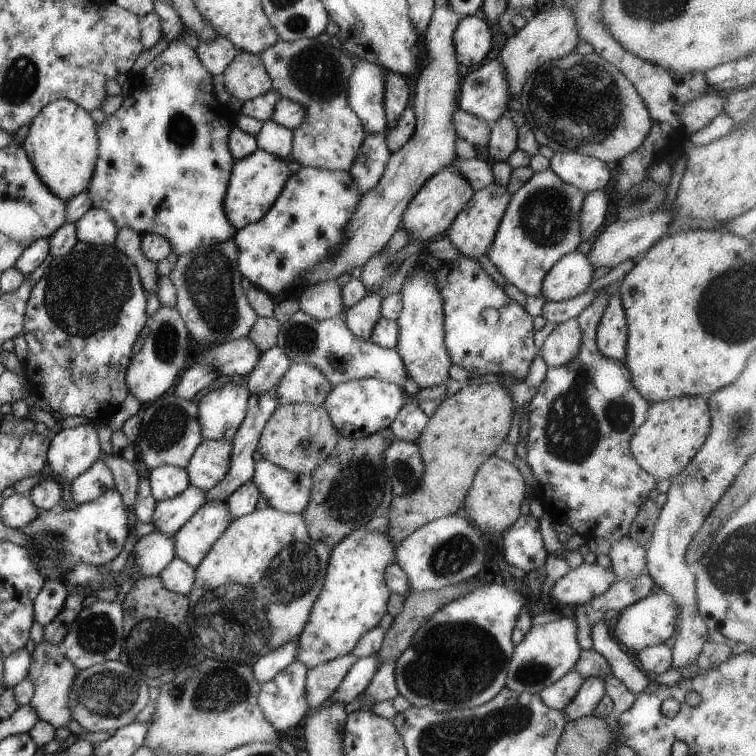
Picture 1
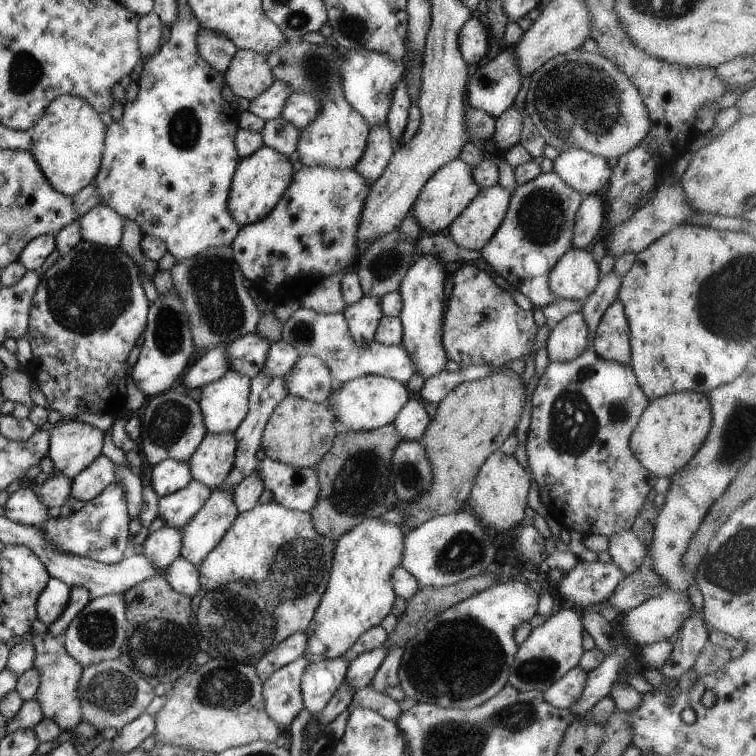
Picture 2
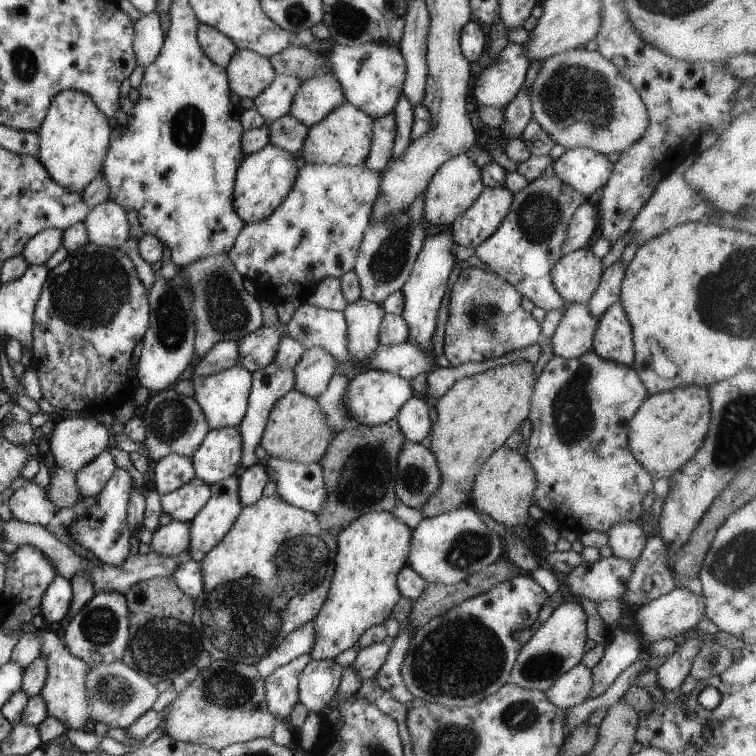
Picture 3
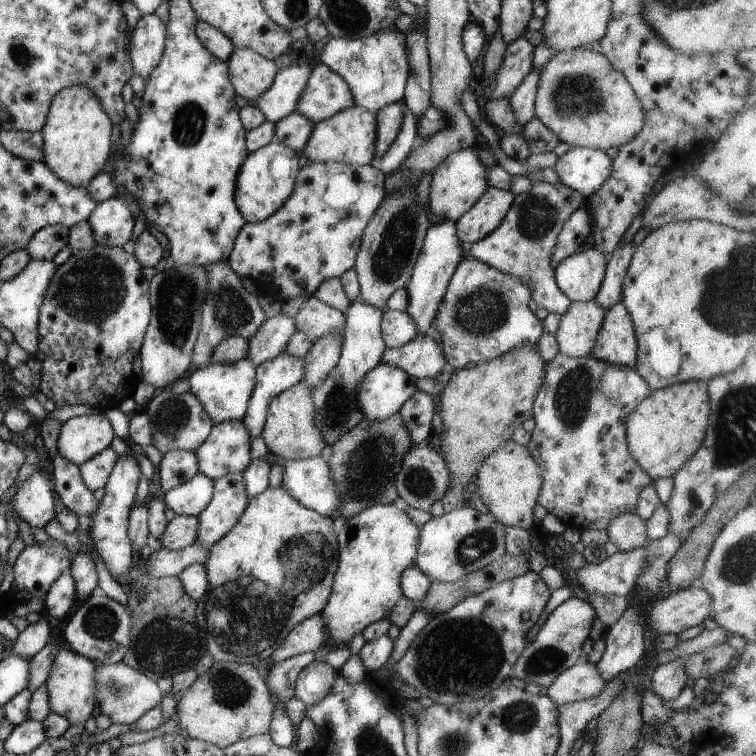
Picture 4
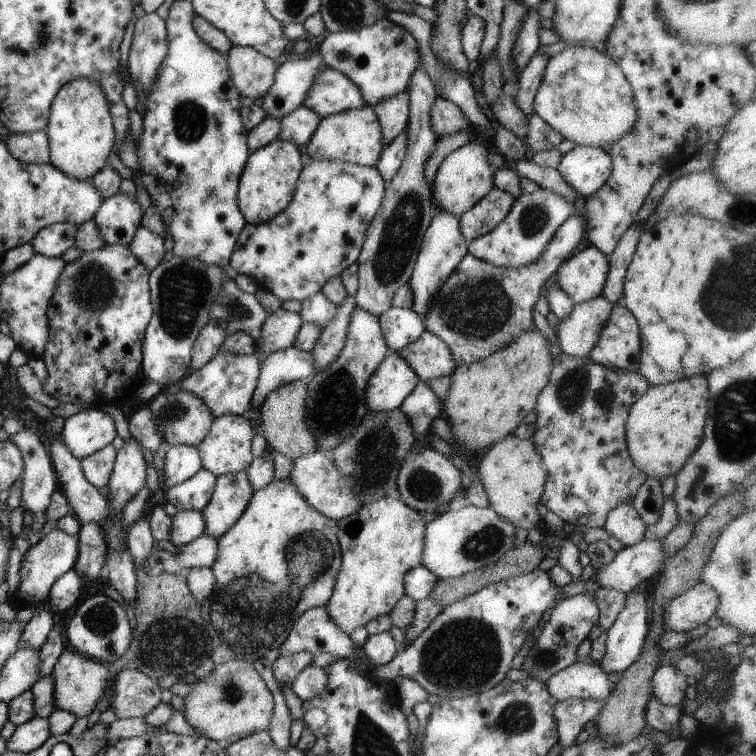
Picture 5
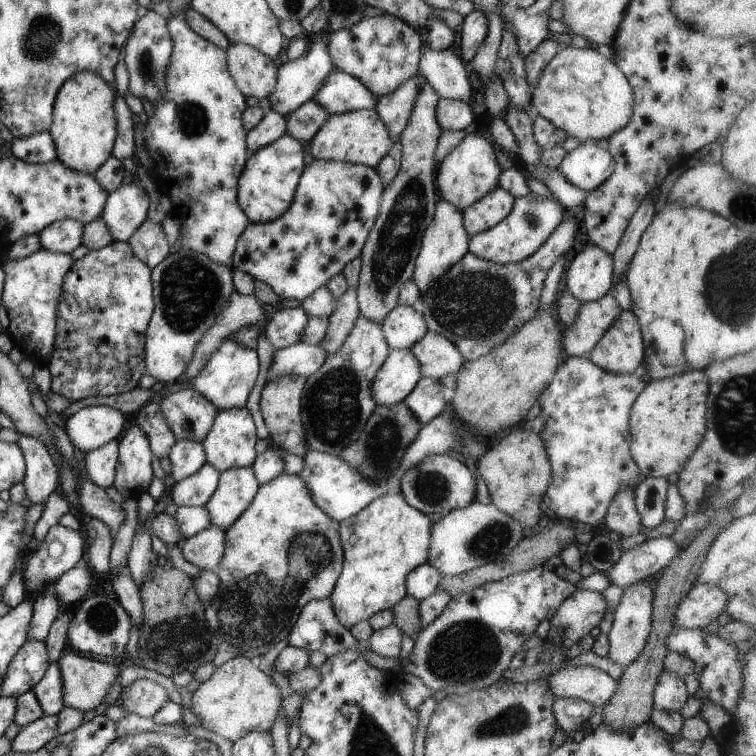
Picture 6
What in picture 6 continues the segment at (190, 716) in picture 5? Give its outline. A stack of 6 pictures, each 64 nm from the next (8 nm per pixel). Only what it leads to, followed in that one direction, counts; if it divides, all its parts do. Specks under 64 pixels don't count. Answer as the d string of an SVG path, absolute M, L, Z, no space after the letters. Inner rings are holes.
M243 656L227 660L222 666L215 668L208 680L199 684L199 688L192 693L191 711L200 719L200 724L206 730L224 736L226 740L234 742L252 731L270 730L282 702L282 692L265 672L262 672L255 661Z

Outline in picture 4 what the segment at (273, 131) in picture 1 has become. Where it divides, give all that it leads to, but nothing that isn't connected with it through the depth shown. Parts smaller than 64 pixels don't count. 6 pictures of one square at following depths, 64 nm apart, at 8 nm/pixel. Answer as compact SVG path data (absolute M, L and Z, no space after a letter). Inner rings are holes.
M296 111L275 123L275 140L301 153L316 123Z

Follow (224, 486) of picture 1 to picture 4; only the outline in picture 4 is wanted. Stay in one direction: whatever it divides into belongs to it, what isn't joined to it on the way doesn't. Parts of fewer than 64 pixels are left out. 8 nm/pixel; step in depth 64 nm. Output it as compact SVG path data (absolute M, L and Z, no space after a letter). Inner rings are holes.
M280 353L257 366L254 388L243 418L252 440L263 434L268 405L281 392L300 383L304 373L303 357L293 357L286 353Z

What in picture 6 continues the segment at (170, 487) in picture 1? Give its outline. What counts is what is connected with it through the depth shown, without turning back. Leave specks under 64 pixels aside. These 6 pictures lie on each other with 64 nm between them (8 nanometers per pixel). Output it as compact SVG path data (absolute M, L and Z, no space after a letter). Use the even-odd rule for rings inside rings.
M194 439L176 441L168 451L171 462L171 477L175 483L198 472L206 463L206 453L203 444Z

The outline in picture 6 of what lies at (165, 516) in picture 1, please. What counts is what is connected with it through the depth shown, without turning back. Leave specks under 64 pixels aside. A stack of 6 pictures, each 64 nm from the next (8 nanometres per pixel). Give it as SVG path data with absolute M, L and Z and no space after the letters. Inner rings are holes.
M204 463L198 472L174 483L171 494L172 500L178 506L205 506L218 486L220 473L211 464Z

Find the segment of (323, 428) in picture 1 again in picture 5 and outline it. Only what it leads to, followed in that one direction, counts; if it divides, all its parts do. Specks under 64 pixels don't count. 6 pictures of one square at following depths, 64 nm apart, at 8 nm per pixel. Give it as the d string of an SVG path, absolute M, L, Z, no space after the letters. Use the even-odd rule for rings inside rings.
M296 379L273 390L261 406L260 432L267 440L269 449L282 452L292 461L317 450L317 440L305 421L306 397L306 380Z

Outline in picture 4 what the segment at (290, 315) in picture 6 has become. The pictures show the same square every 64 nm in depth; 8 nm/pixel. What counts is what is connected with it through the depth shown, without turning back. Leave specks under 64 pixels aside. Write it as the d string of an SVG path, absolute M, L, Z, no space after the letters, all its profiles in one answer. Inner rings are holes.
M280 314L266 319L260 328L247 339L246 358L257 368L259 364L282 353L289 338L296 331L295 318Z

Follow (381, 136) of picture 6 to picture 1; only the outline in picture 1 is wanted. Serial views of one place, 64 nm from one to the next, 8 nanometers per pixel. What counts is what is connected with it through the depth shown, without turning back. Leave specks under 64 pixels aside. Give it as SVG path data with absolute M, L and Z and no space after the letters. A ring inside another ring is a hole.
M278 39L258 56L267 68L273 88L305 108L304 120L293 130L290 160L302 167L349 172L366 136L362 119L350 108L347 95L356 58L336 42L320 43L315 39Z

